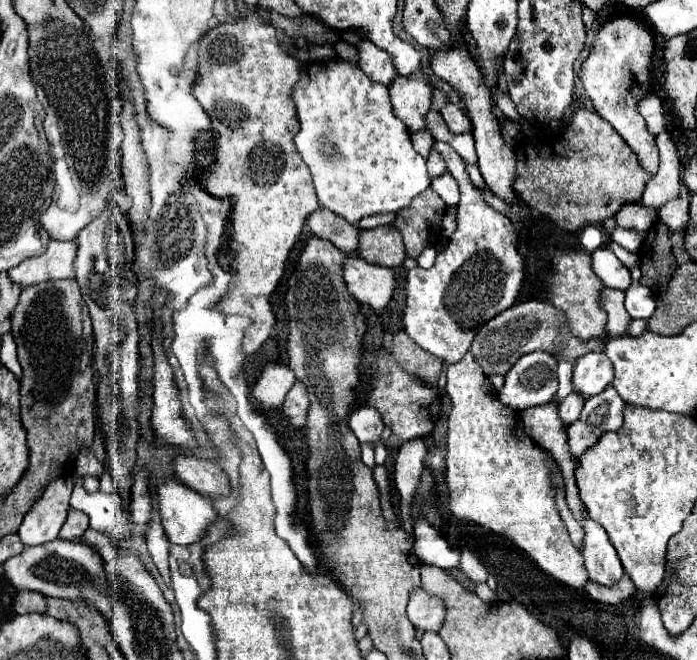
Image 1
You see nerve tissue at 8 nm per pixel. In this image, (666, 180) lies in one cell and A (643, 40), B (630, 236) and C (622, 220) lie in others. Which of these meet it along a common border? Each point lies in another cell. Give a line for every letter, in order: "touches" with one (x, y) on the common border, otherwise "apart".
A: touches (659, 156)
B: apart
C: touches (646, 206)

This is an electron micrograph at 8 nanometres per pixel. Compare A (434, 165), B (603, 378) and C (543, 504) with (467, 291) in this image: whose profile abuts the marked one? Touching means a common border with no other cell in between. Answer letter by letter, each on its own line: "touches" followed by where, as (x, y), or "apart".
A: touches (441, 157)
B: apart
C: touches (458, 361)

